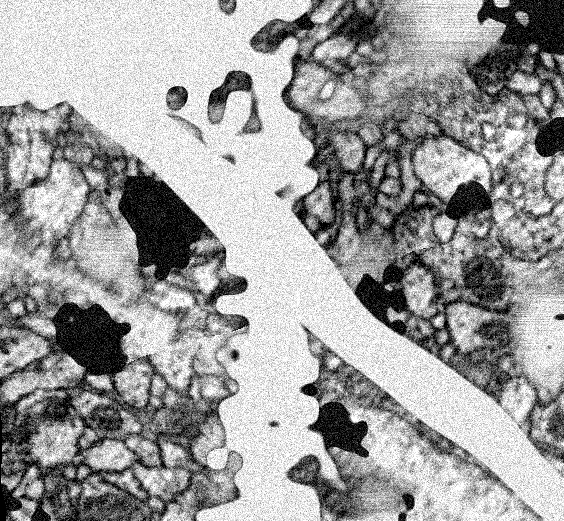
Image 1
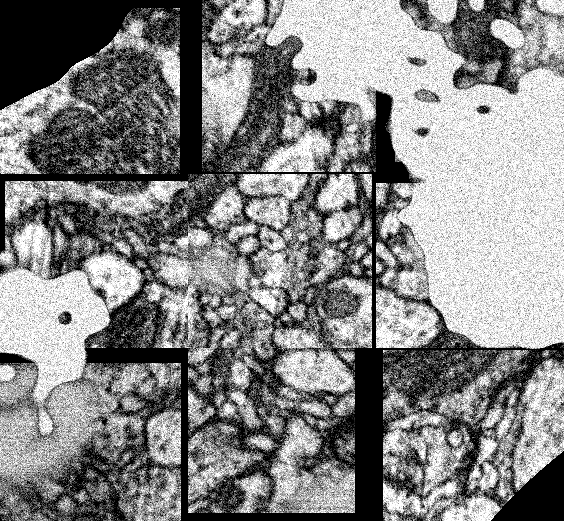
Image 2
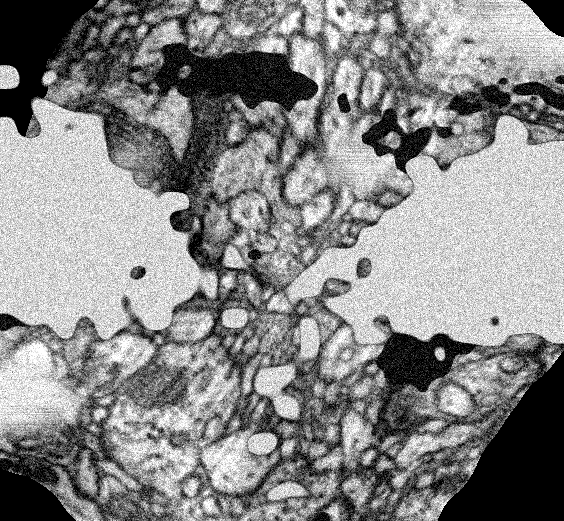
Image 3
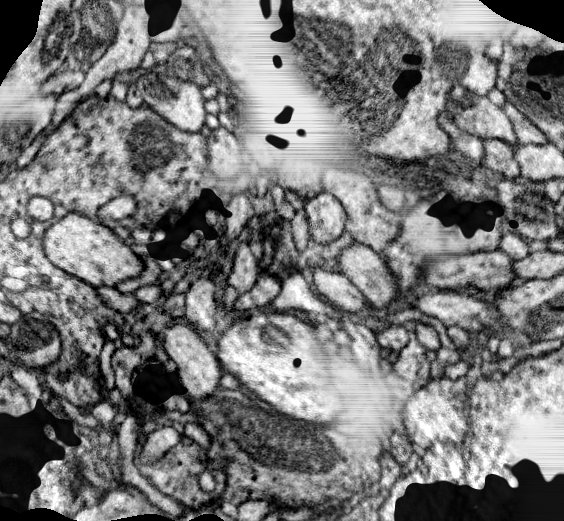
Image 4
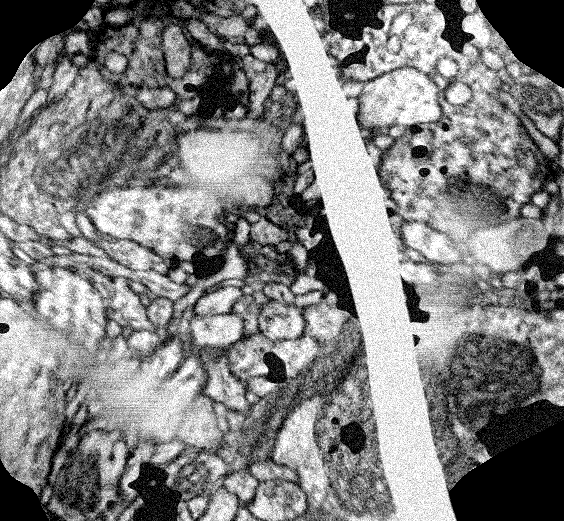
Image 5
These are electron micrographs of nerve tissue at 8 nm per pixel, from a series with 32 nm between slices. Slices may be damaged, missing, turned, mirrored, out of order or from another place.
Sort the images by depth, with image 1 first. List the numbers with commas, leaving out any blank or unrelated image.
1, 4, 5, 3, 2

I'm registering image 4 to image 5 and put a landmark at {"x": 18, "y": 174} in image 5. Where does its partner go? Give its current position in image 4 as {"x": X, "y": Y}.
{"x": 336, "y": 481}

